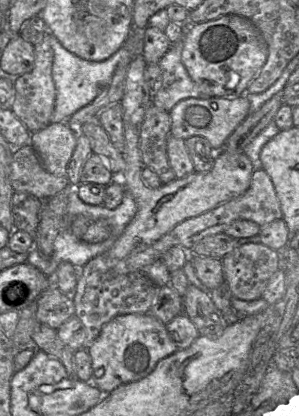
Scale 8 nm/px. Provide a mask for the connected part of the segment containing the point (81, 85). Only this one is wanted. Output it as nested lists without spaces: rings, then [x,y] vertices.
[[[50,35],[50,45],[54,53],[52,78],[56,90],[55,108],[51,122],[67,122],[79,109],[90,104],[107,87],[119,64],[130,64],[133,58],[126,42],[112,56],[102,61],[89,61],[82,59],[64,48],[60,42]]]

